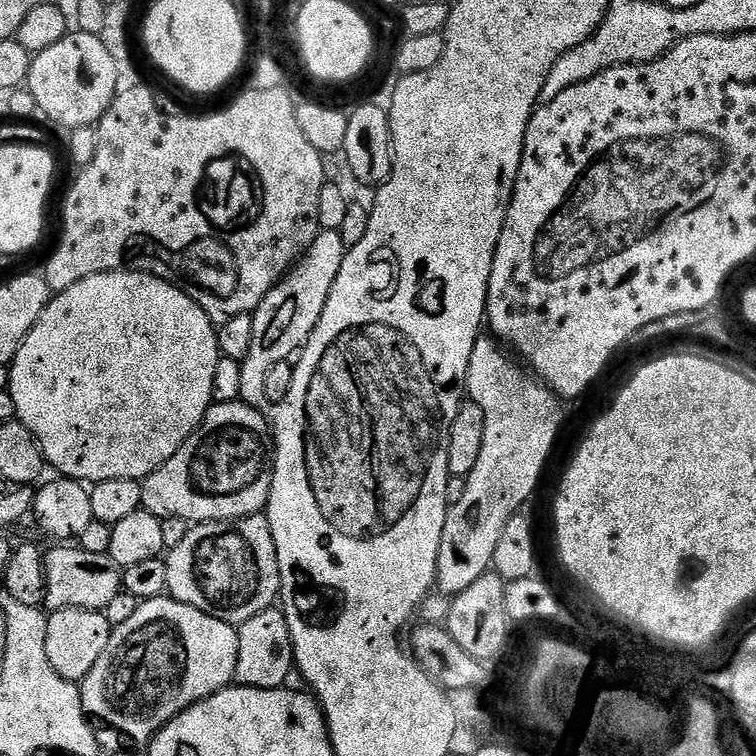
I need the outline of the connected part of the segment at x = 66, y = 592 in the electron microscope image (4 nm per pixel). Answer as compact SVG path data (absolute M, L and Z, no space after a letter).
M52 546L43 553L45 596L43 607L49 613L67 608L103 612L122 590L122 569L111 556L90 554L78 546Z

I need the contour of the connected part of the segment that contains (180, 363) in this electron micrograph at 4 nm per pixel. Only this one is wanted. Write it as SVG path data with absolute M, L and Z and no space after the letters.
M103 272L102 274L94 274L90 278L82 278L82 282L74 282L74 286L70 286L64 292L55 293L49 299L46 310L42 314L42 318L38 318L38 322L34 326L34 330L30 330L30 334L26 334L26 338L22 342L22 346L18 350L18 354L13 358L10 365L10 382L8 383L9 394L14 398L14 406L16 407L16 419L26 426L26 430L30 430L30 434L40 444L40 453L44 455L47 467L49 469L57 468L61 477L69 480L78 480L87 482L89 485L101 484L107 480L114 478L130 478L143 482L147 476L154 474L154 470L158 470L170 458L174 458L174 454L178 454L178 450L195 434L200 424L206 418L209 408L212 407L214 401L214 370L218 370L218 362L220 361L220 347L218 346L218 338L216 337L217 325L206 314L206 310L202 310L202 306L198 306L198 302L194 302L194 298L190 298L182 290L178 290L178 286L174 286L170 282L166 282L157 276L151 276L145 272Z

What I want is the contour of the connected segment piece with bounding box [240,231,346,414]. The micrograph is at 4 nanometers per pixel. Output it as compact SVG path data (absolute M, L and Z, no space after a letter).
M339 231L319 232L310 250L306 250L306 254L292 265L288 275L272 287L270 294L266 294L256 311L251 313L254 343L250 345L250 354L240 365L240 400L254 410L265 414L273 411L270 398L266 398L266 377L270 370L274 370L274 366L291 361L307 344L314 326L318 326L318 318L322 318L326 298L330 298L330 290L334 286L334 278L338 278L338 270L342 270L345 251Z

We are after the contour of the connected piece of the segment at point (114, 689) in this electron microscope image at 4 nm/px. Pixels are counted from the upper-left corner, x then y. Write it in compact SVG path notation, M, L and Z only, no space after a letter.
M167 594L154 598L153 600L141 602L138 606L138 610L134 610L134 615L129 621L122 622L122 626L112 629L112 637L106 646L106 650L102 650L102 658L98 658L98 662L94 662L94 670L90 670L88 677L80 684L82 706L88 716L88 724L94 730L101 749L103 749L105 753L136 752L139 748L140 751L147 749L148 745L152 743L152 739L154 739L175 716L182 714L188 708L193 708L199 700L205 700L207 696L213 696L215 692L221 692L223 688L229 687L229 685L233 683L236 674L237 662L238 631L233 625L222 622L202 610L194 610L194 606L186 606L182 602L172 599L172 597Z

